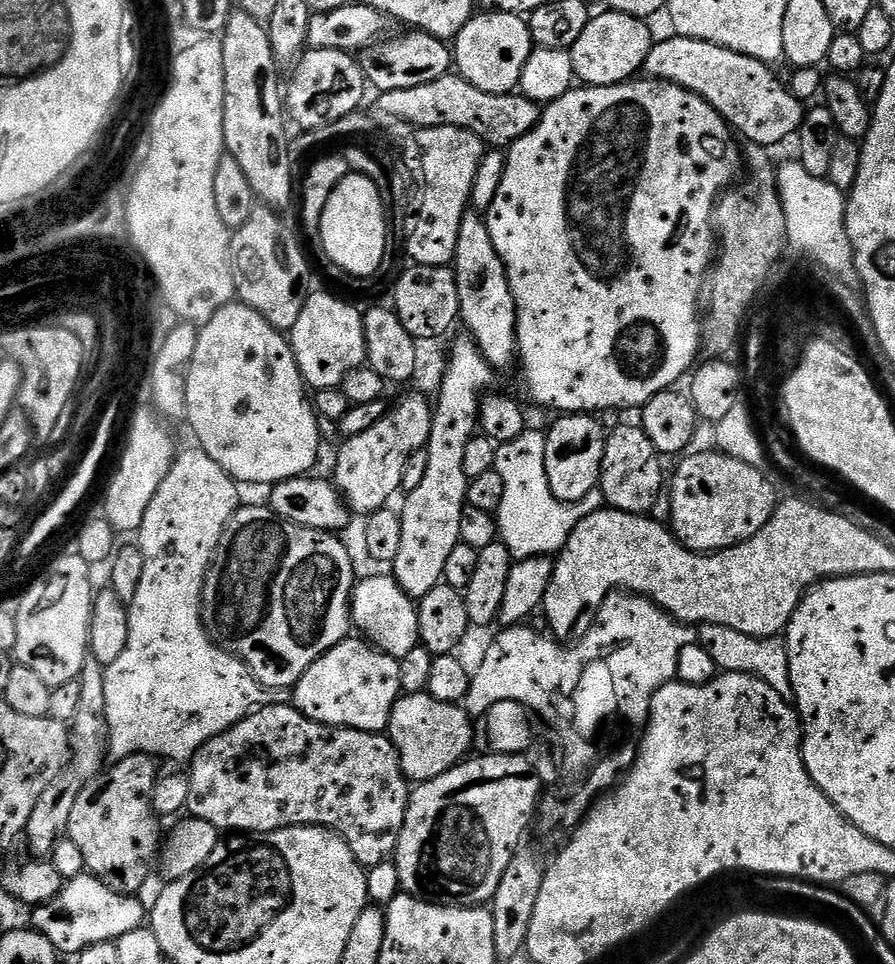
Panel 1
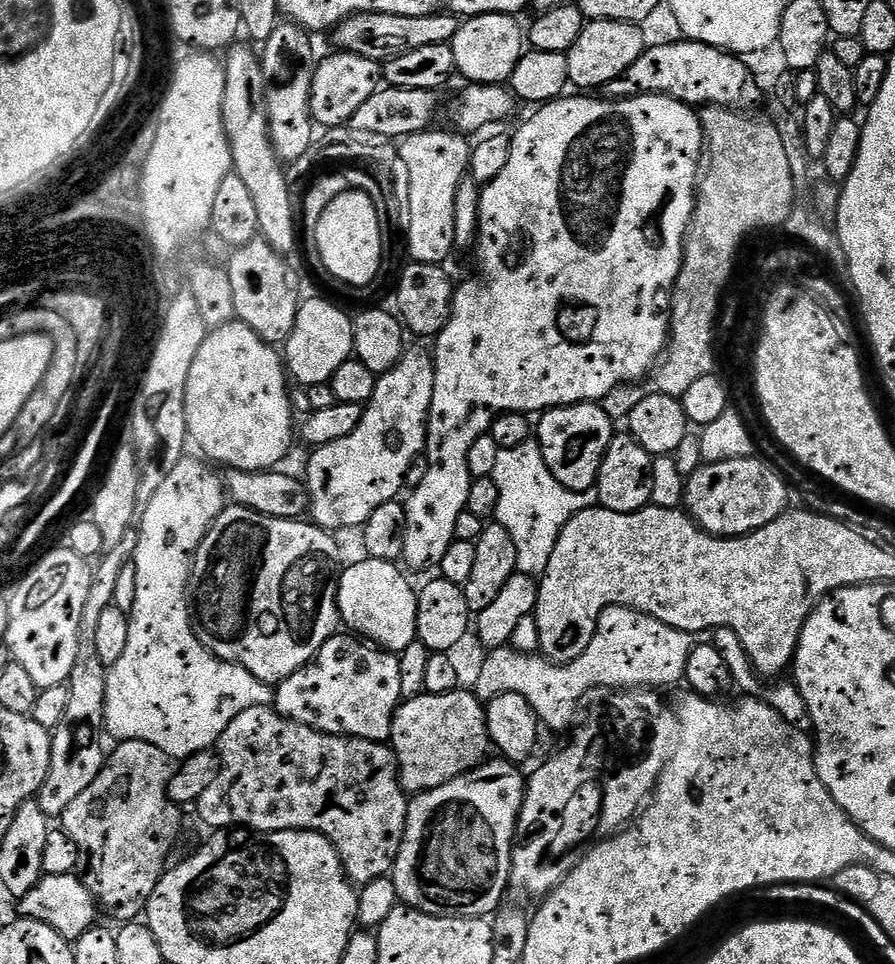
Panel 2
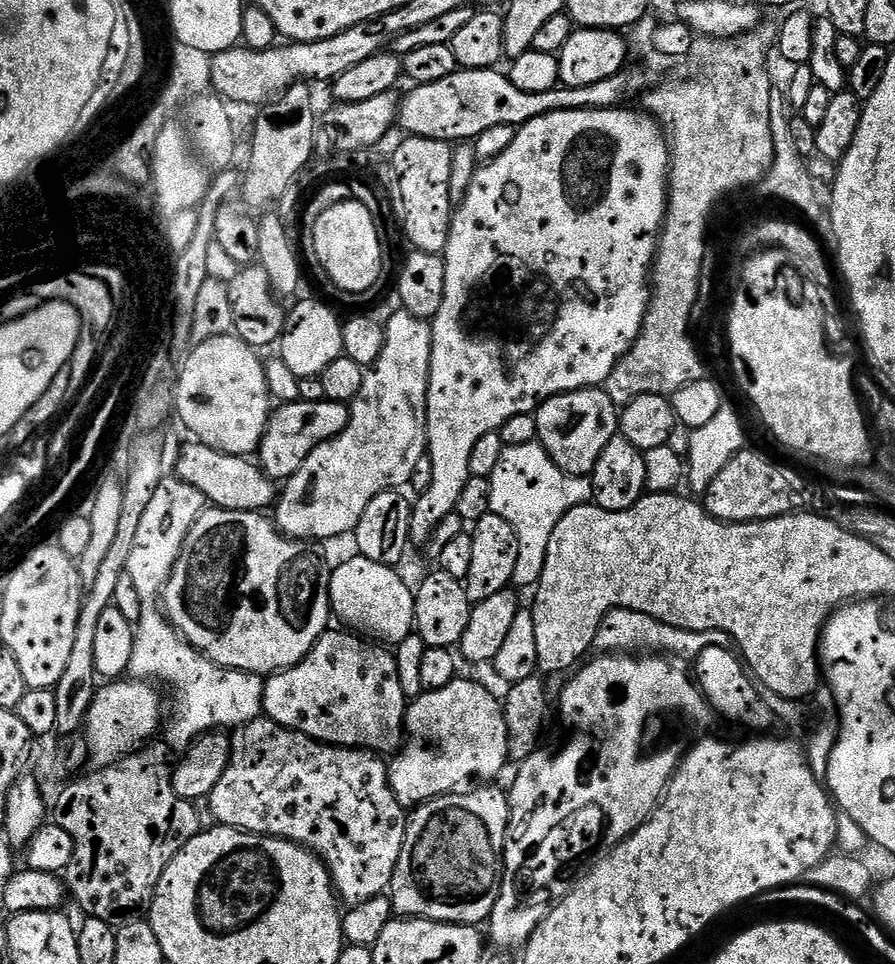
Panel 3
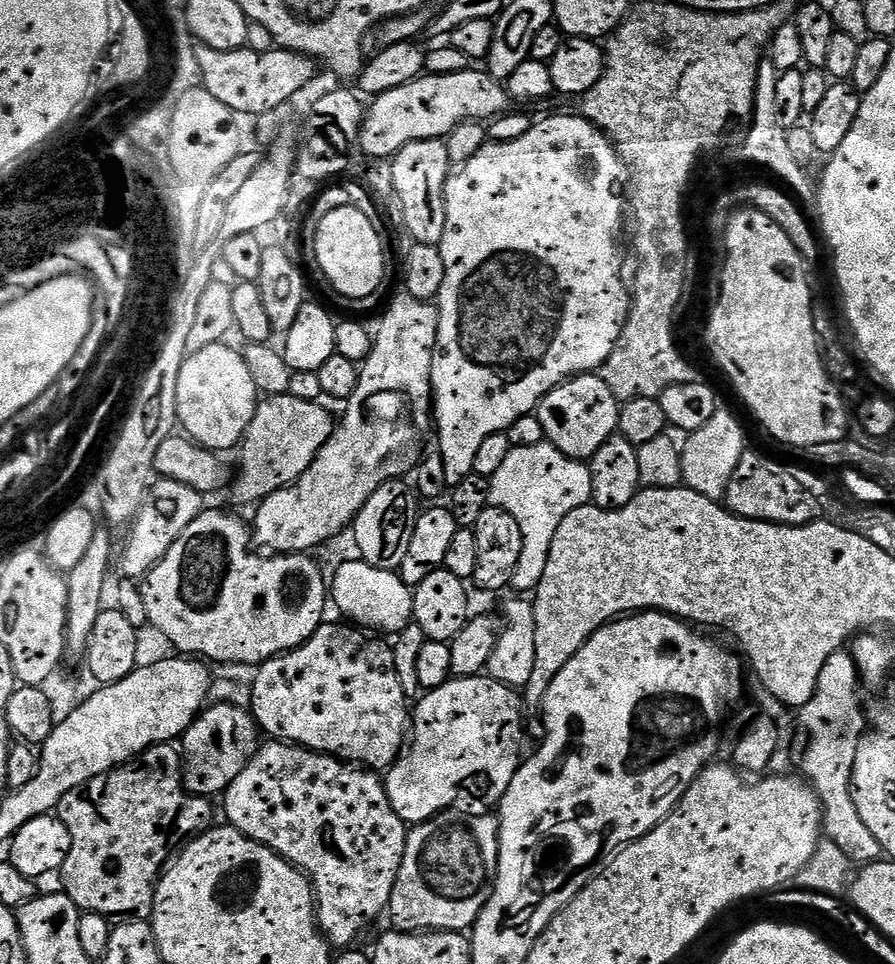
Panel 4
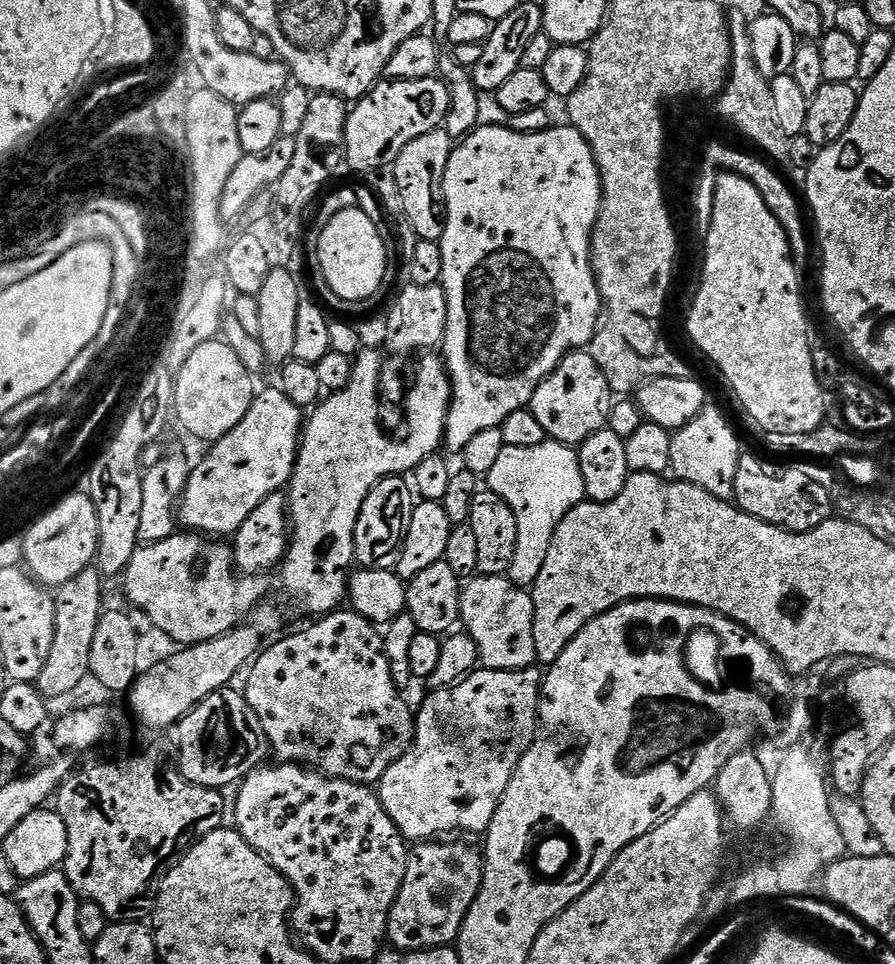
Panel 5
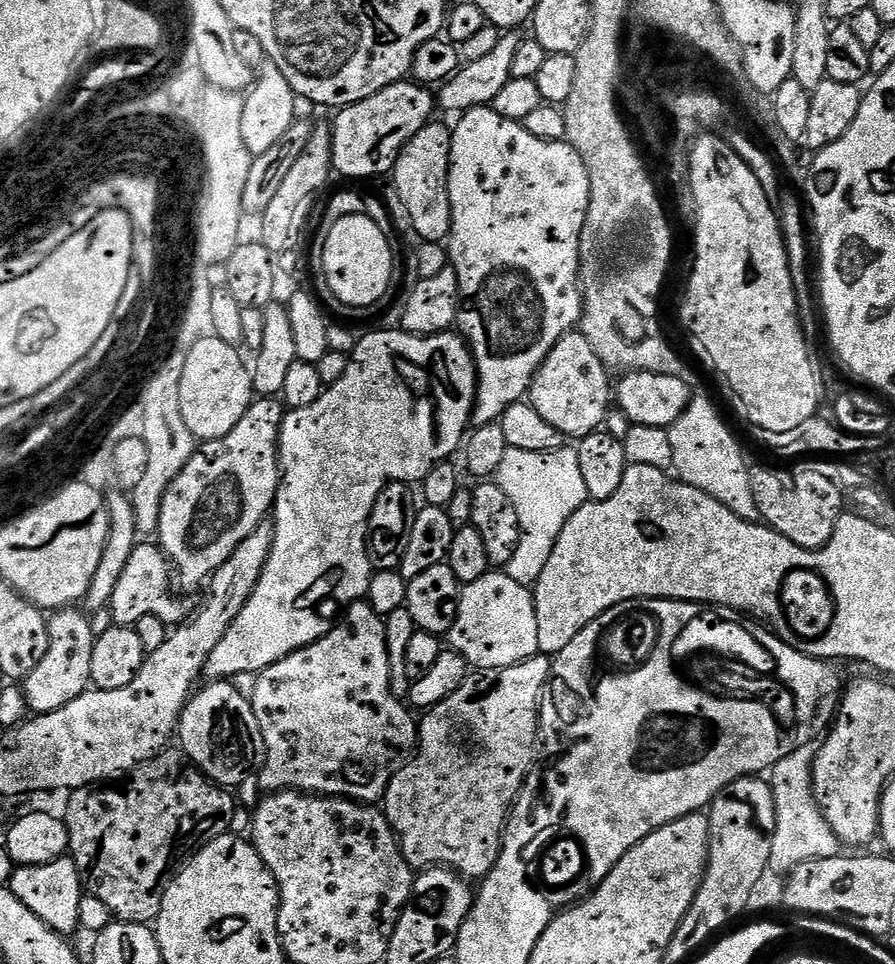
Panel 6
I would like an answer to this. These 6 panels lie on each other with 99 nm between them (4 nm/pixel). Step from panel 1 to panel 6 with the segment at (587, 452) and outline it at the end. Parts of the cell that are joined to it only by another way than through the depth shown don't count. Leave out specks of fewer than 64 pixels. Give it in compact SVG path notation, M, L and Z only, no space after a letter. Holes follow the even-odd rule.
M573 330L558 341L554 350L550 350L534 374L526 400L565 438L583 438L597 431L610 411L614 388L610 380L608 384L608 376L609 369L604 367L598 354L594 354L594 346L586 342L583 332Z

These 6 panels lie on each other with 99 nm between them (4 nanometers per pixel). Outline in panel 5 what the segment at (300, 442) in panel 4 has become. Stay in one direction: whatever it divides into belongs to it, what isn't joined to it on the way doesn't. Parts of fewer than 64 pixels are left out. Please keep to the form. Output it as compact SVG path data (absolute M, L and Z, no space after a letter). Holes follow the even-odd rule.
M272 386L261 396L259 393L253 399L242 422L238 422L238 426L234 426L230 434L215 441L213 448L216 449L197 468L195 465L191 469L188 485L178 509L179 523L183 527L185 524L188 527L185 529L193 533L203 533L209 538L228 538L235 534L242 522L246 522L246 518L250 518L250 514L258 510L258 506L266 497L277 495L291 481L296 455L300 453L300 437L305 423L305 413L298 406L294 406L294 402L290 402L290 398L286 398L286 394L282 394L279 387Z

